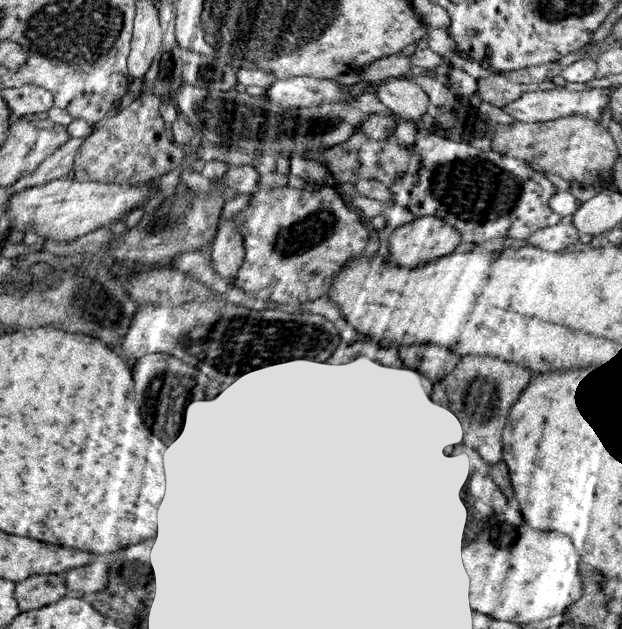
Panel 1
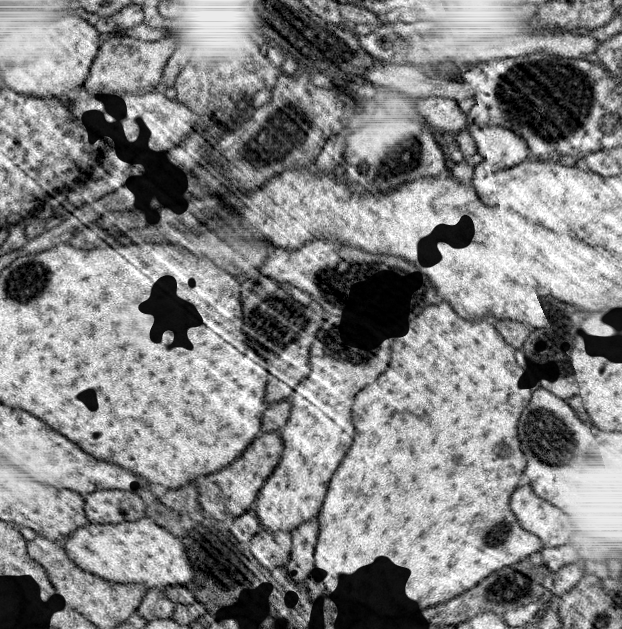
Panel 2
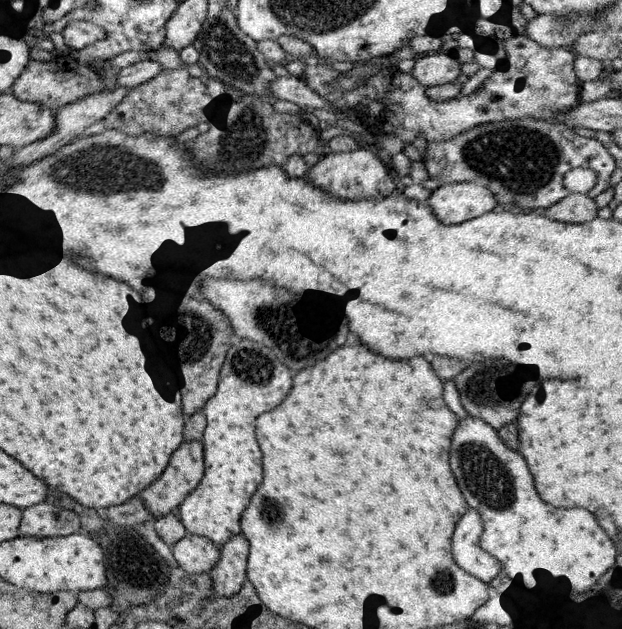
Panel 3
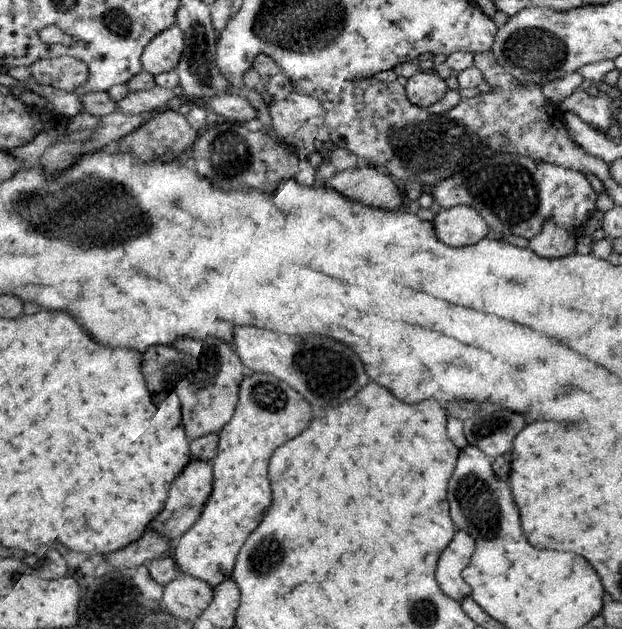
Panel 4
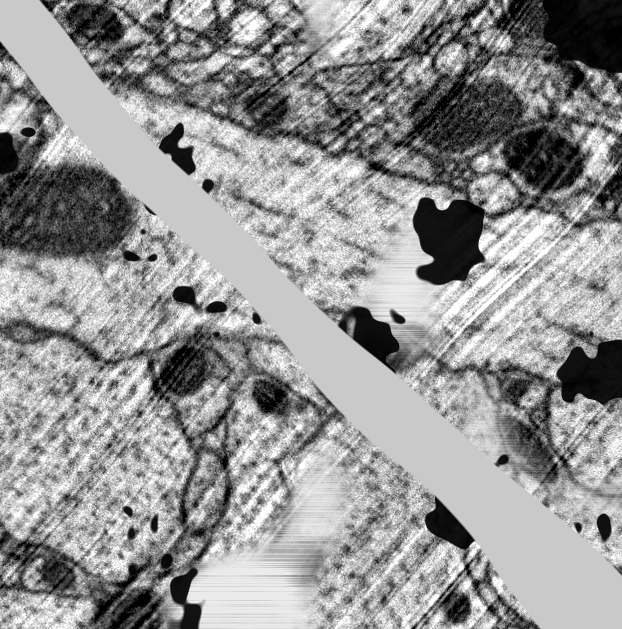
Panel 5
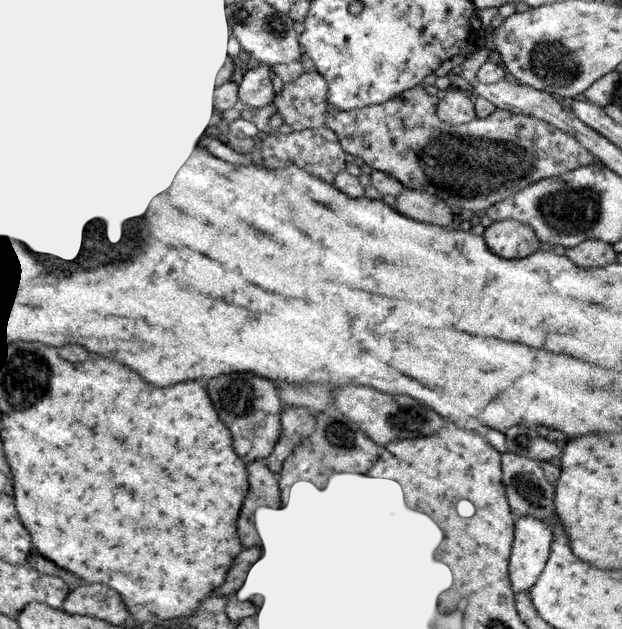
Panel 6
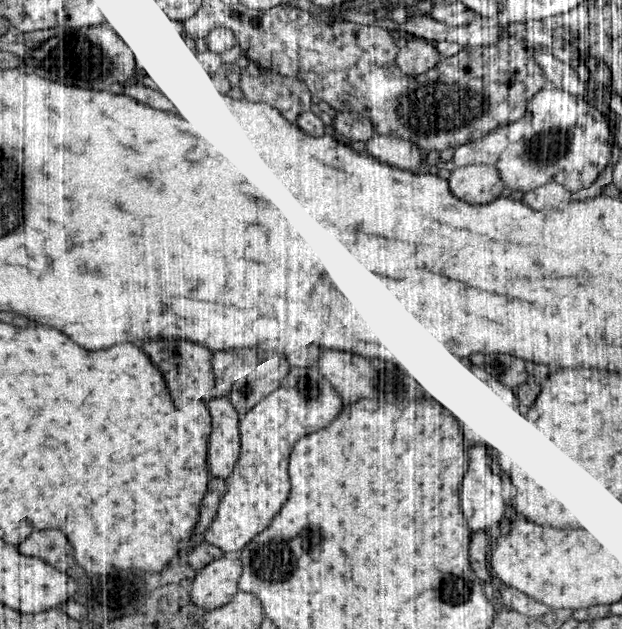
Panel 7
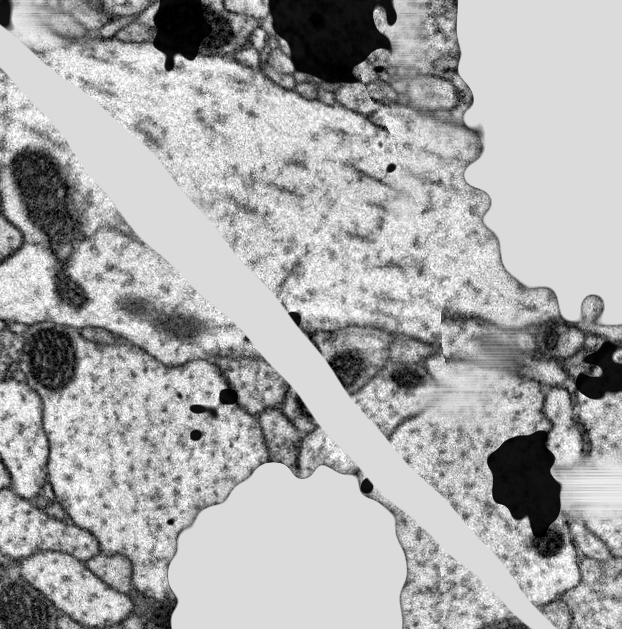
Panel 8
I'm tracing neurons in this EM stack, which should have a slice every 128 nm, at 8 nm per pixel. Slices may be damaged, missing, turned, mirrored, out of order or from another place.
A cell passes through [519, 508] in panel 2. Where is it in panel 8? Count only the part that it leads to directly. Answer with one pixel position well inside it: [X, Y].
[566, 447]

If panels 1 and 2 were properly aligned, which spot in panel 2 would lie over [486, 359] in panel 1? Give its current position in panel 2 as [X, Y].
[547, 290]

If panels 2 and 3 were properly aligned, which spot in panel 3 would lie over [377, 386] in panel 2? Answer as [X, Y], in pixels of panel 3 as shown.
[269, 414]

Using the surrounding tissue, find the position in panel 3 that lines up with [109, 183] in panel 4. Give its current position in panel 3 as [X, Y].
[117, 140]

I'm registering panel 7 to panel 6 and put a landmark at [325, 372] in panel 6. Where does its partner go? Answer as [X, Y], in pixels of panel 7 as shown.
[264, 332]

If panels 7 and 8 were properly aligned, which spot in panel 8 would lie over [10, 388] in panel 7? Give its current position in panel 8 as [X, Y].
[91, 402]

